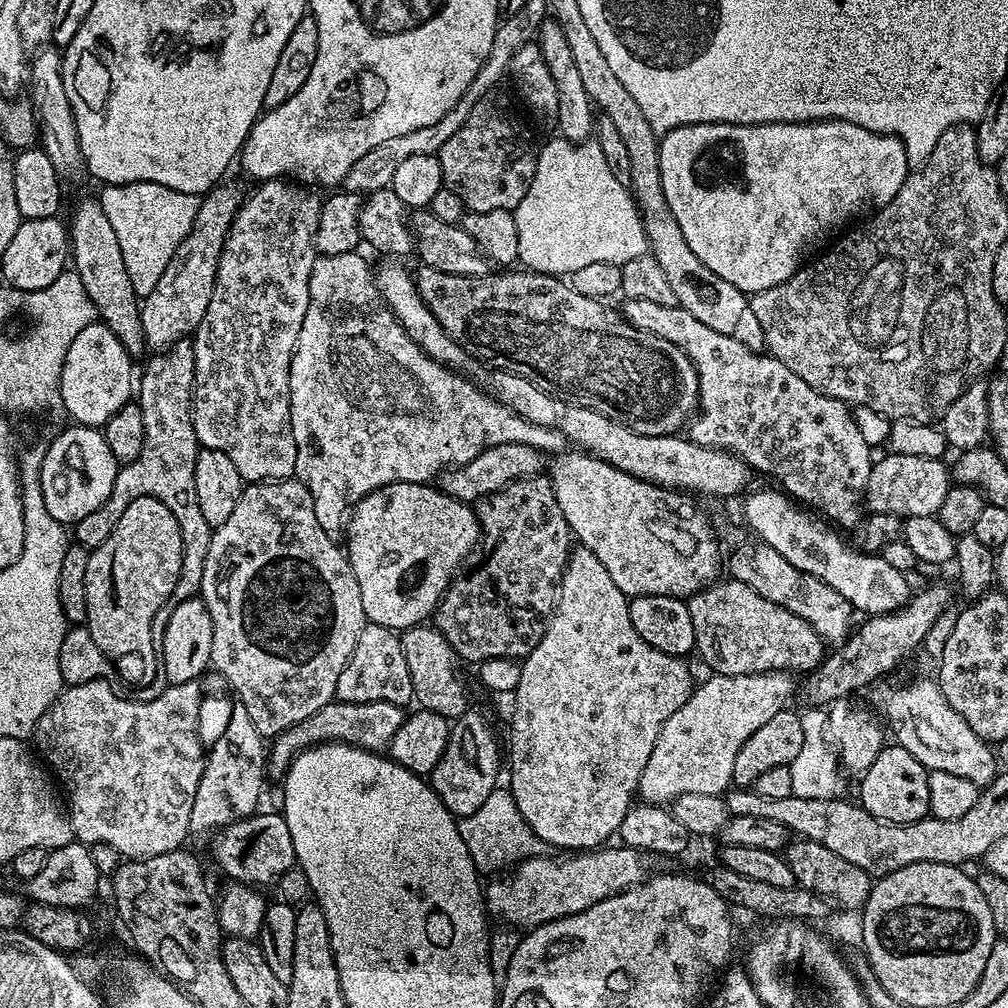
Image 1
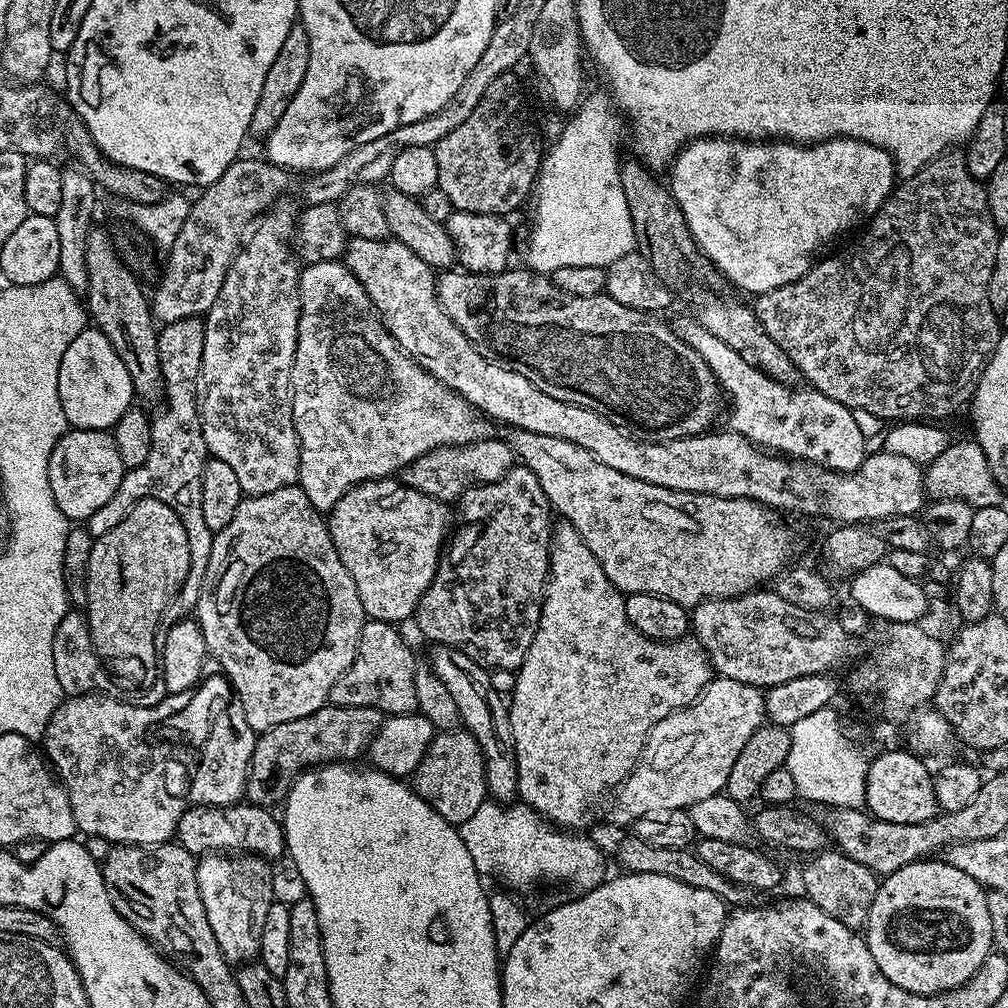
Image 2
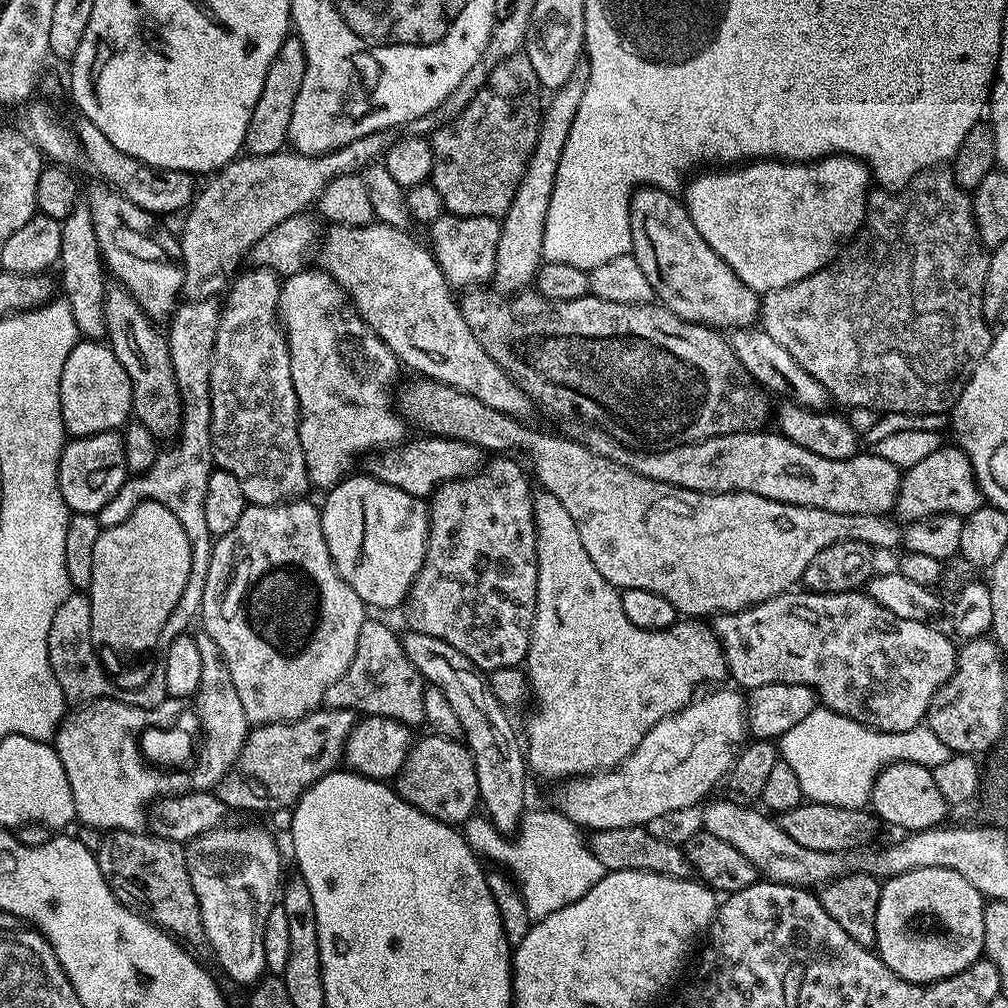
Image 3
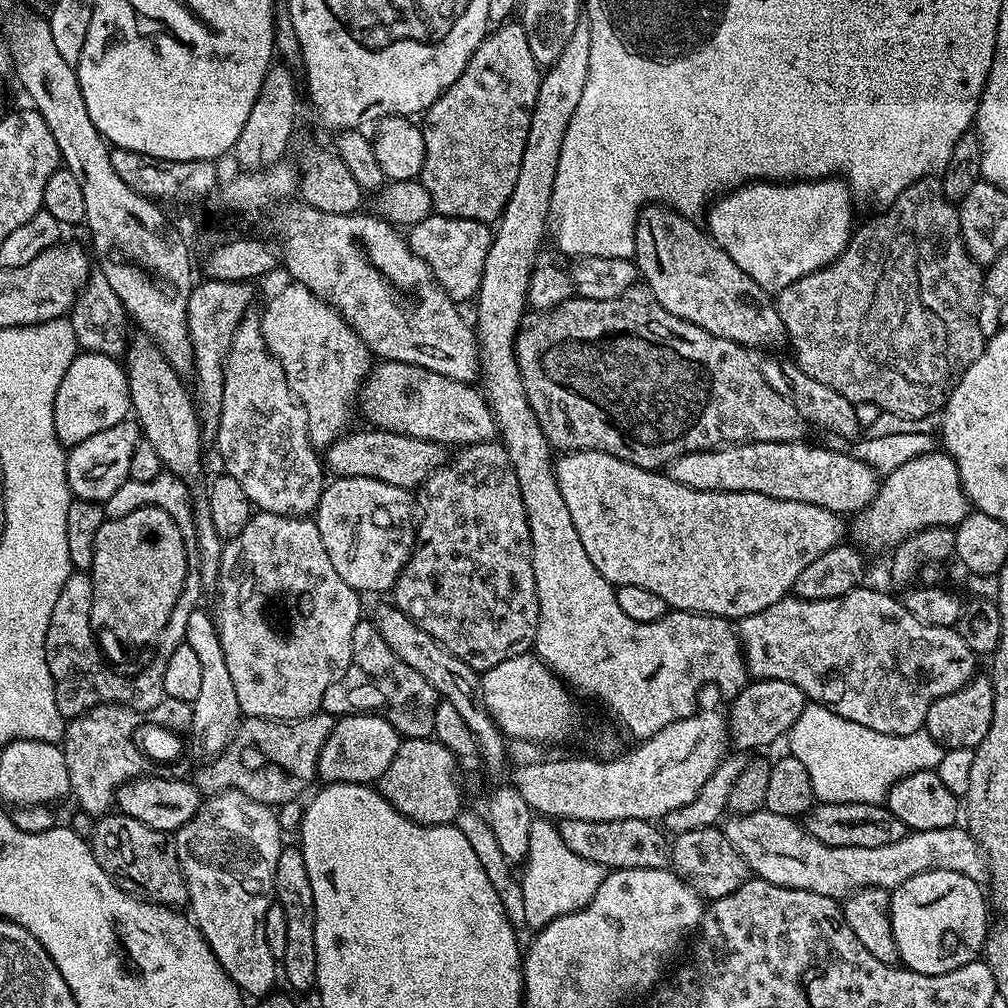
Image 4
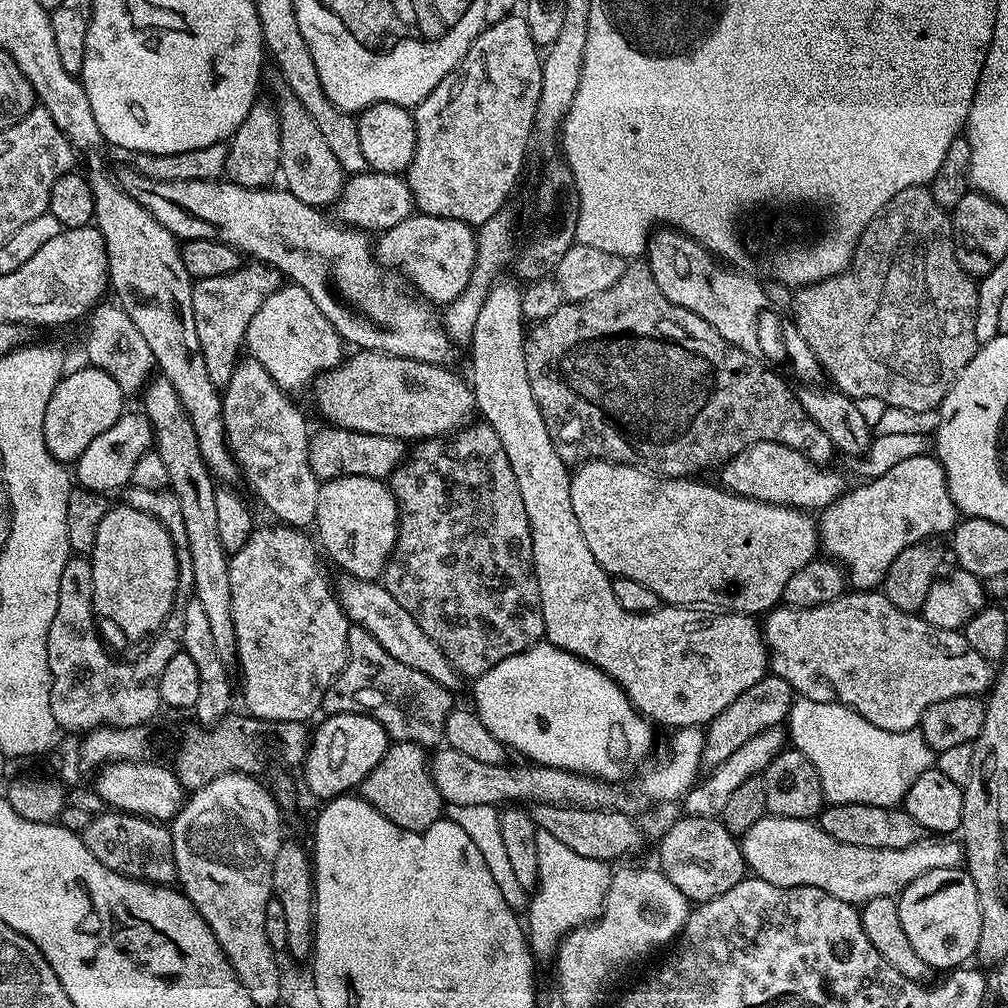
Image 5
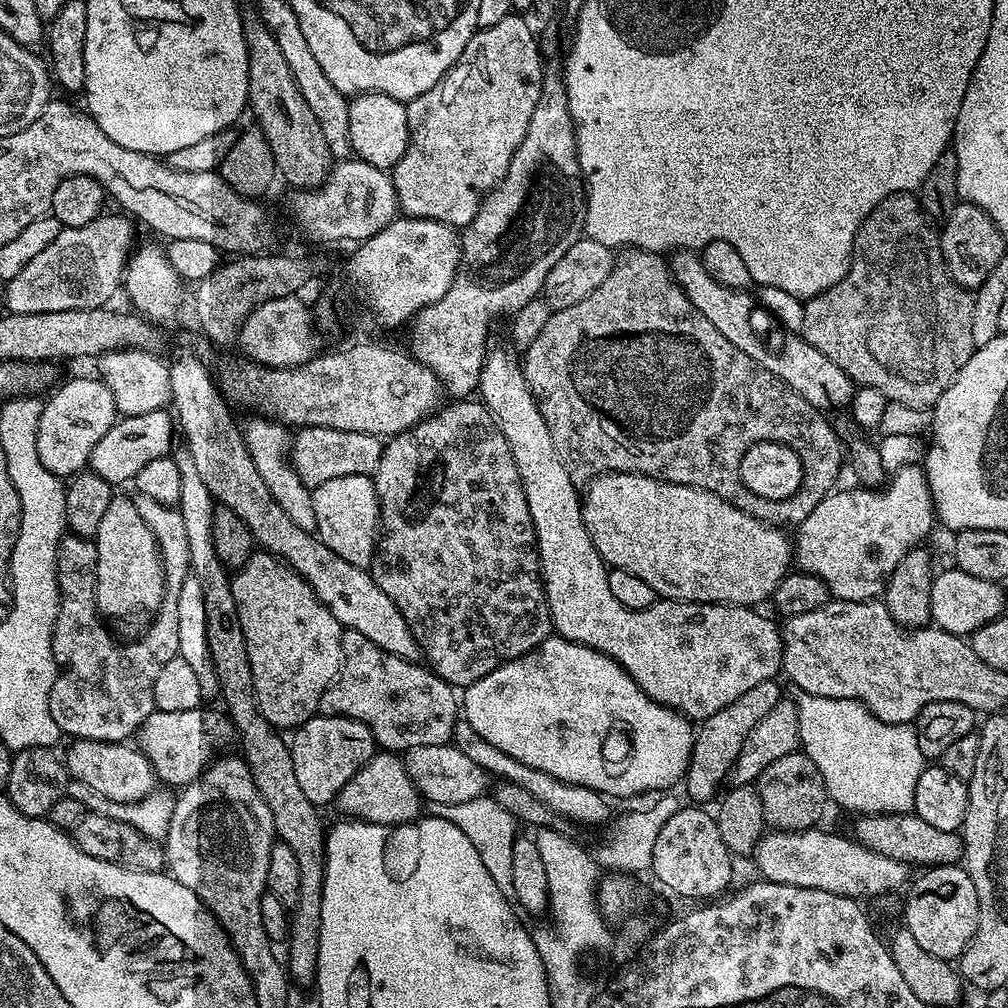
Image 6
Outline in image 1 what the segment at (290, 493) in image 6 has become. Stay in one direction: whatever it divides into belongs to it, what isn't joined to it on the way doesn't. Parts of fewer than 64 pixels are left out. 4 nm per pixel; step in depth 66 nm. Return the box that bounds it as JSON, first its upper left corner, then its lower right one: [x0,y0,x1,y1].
[192,178,321,484]

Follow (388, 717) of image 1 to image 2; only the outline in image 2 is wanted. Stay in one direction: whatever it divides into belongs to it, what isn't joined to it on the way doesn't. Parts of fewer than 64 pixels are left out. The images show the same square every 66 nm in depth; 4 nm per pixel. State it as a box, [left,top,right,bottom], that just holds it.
[247,703,385,806]

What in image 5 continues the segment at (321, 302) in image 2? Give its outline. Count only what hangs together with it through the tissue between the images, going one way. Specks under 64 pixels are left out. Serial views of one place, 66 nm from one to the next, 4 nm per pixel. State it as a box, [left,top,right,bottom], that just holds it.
[244,282,346,394]

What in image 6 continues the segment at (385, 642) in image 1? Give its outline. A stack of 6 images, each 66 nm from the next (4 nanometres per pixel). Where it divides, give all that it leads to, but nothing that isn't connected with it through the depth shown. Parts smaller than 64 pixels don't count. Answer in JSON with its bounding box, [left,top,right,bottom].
[319,630,458,754]

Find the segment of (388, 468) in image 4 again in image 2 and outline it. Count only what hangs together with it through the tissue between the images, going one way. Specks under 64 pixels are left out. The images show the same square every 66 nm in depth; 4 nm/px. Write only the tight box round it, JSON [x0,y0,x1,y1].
[402,438,514,501]

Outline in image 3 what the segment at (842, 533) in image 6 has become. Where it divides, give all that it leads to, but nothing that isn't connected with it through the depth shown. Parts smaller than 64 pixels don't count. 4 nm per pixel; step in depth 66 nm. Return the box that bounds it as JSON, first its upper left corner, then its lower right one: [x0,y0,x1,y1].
[895,446,985,521]

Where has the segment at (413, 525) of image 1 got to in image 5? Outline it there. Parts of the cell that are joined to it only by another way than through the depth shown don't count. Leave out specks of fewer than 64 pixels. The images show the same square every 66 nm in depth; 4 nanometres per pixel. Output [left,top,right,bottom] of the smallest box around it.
[314,476,399,581]

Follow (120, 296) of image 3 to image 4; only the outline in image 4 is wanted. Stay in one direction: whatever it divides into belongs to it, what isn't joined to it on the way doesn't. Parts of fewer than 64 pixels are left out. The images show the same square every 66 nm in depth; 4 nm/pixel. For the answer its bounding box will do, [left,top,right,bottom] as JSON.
[122,331,200,478]

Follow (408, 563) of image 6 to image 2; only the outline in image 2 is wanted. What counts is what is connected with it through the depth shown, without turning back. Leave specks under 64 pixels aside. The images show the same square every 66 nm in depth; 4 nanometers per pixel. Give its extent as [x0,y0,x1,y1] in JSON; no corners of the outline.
[414,466,554,673]

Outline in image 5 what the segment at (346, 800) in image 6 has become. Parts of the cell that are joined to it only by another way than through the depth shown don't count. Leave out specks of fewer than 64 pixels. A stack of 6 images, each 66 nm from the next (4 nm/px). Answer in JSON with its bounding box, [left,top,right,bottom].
[358,742,446,832]

